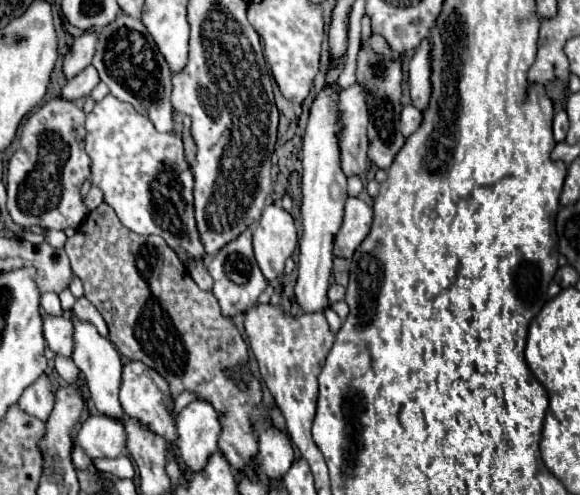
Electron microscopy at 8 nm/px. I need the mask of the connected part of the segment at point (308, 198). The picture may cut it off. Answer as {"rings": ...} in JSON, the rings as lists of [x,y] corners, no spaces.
{"rings":[[[325,87],[317,95],[303,137],[303,237],[299,243],[299,279],[295,295],[305,311],[323,311],[329,303],[327,289],[333,265],[333,241],[341,227],[343,205],[347,199],[347,177],[339,167],[337,149],[337,93],[339,87]]]}

